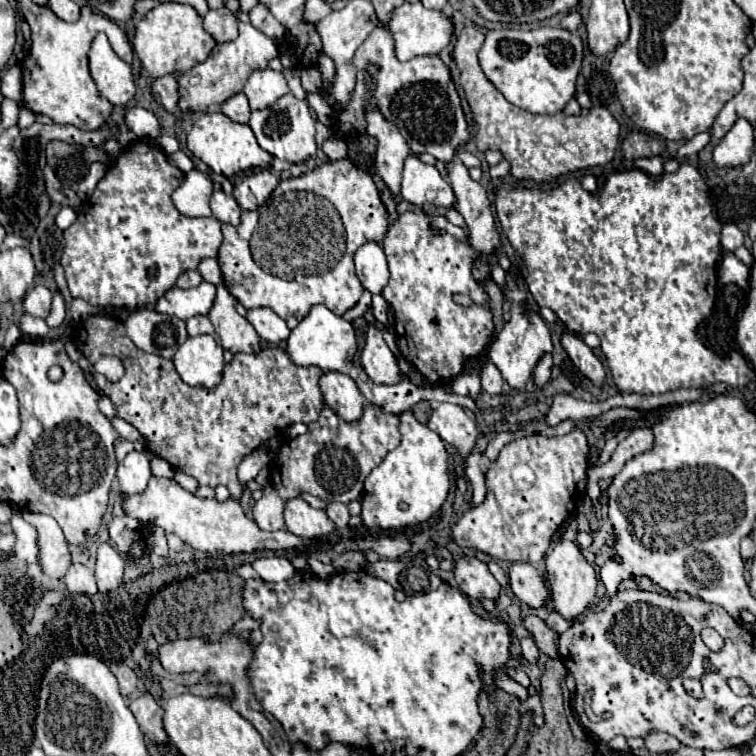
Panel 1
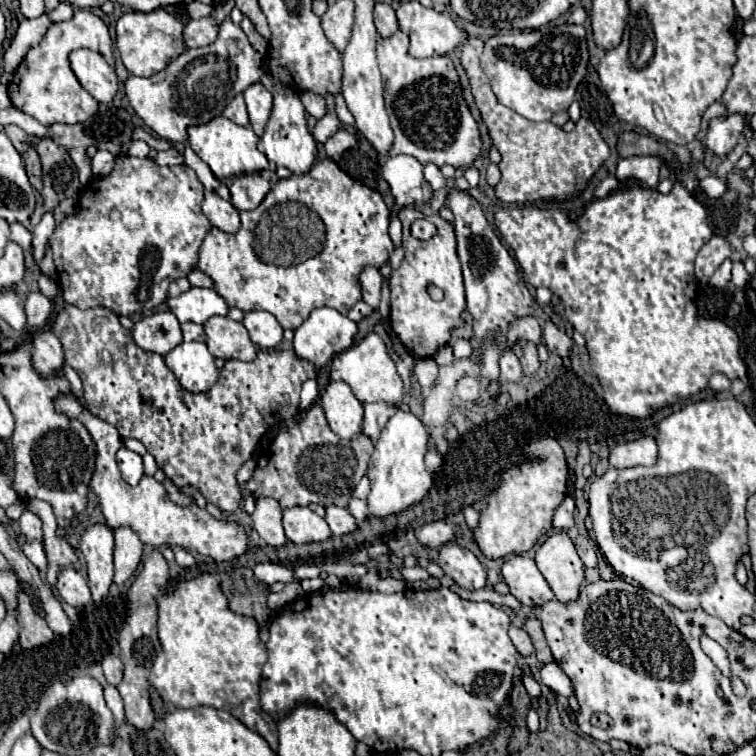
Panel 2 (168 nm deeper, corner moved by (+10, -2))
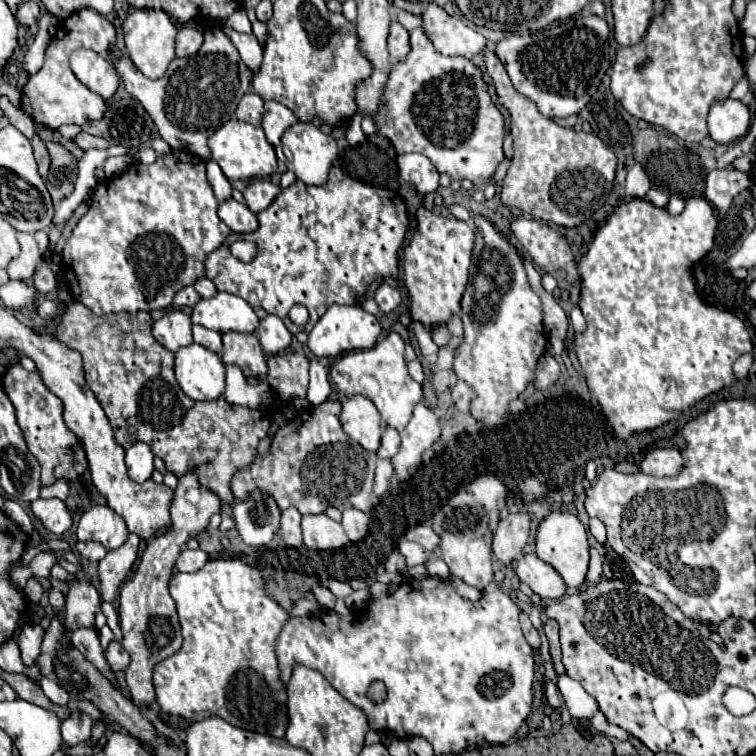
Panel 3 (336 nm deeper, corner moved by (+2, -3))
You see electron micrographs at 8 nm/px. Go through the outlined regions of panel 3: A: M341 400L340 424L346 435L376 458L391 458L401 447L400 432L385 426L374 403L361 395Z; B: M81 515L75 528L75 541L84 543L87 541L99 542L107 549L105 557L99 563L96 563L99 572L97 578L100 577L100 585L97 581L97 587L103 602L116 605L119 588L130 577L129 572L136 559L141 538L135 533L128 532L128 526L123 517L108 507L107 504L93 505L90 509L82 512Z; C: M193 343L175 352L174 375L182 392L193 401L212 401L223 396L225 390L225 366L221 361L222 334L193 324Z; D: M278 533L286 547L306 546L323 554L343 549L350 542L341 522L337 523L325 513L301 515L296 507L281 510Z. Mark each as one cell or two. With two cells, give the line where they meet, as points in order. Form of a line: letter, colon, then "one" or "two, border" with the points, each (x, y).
A: two, border (384, 425), (382, 427), (380, 445), (373, 454)
B: two, border (129, 532), (121, 545), (115, 549), (107, 550)
C: two, border (193, 342), (205, 346), (219, 356)
D: two, border (303, 515), (300, 520), (303, 545)

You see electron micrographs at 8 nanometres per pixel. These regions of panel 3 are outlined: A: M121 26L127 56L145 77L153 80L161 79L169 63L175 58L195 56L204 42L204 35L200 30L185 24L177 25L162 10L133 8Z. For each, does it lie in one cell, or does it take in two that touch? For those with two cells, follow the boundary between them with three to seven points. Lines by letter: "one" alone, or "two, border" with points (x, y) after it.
A: two, border (179, 25), (174, 39), (175, 57)

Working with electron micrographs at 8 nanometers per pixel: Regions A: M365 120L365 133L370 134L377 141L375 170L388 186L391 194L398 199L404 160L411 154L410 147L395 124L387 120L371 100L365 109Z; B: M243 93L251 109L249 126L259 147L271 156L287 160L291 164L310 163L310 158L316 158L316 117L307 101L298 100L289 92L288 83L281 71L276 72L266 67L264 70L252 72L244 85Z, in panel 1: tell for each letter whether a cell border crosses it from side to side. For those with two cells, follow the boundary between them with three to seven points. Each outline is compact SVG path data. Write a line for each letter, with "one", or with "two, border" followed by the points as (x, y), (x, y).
A: one
B: two, border (288, 91), (268, 107), (251, 111)

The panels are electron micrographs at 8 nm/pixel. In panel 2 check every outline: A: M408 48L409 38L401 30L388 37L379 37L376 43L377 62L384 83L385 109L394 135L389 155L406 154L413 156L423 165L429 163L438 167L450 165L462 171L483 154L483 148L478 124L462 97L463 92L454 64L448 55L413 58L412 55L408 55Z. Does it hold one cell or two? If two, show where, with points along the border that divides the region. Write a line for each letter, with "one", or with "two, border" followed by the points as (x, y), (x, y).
A: one

